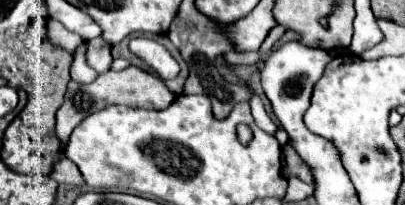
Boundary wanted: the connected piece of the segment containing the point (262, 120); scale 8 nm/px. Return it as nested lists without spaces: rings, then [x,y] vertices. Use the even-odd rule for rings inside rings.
[[[254,93],[254,97],[252,97],[250,107],[252,107],[252,117],[254,117],[256,125],[258,125],[262,131],[268,131],[270,135],[274,135],[278,127],[276,127],[276,125],[274,125],[274,121],[268,117],[268,113],[266,113],[266,109],[264,109],[264,105],[262,105],[262,101],[258,99],[258,95],[256,95],[256,93]]]

